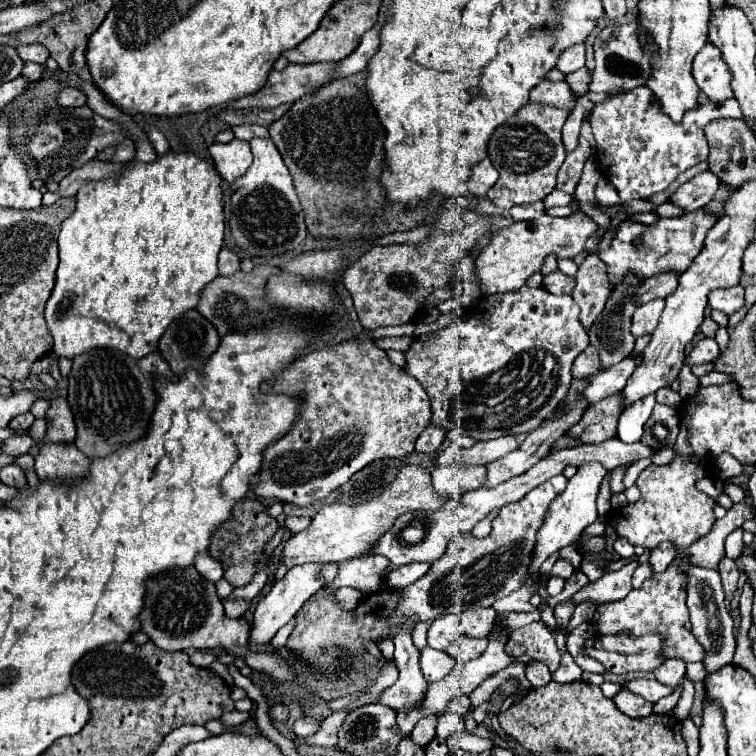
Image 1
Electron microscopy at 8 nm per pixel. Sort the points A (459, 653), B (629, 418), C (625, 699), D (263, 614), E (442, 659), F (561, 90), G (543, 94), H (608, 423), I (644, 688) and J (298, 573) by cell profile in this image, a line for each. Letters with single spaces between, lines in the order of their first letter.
A
B
C
D J
E
F G
H
I

